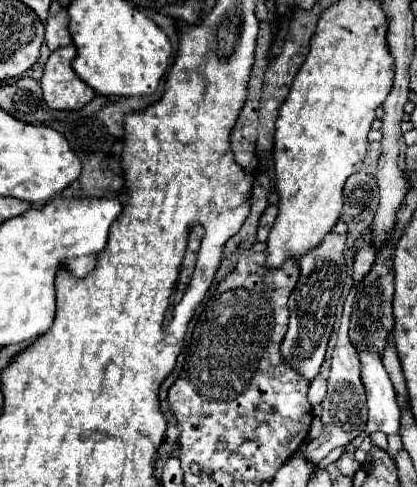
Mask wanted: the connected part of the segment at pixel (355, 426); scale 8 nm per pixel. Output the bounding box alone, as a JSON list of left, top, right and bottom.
[305,286,367,466]

